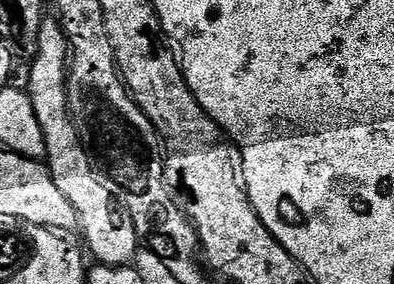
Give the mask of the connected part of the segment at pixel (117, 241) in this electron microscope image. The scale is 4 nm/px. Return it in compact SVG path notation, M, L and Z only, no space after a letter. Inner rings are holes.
M54 17L43 18L38 51L32 57L31 63L34 64L30 67L28 94L32 109L36 109L36 121L40 121L40 129L44 133L44 162L50 168L52 181L56 181L56 189L60 189L72 209L76 209L80 235L86 238L91 253L98 258L95 260L103 267L124 267L135 262L140 240L126 208L92 169L90 156L83 149L74 122L70 120L70 110L66 107L66 77L70 58L70 43L66 40L61 23Z

